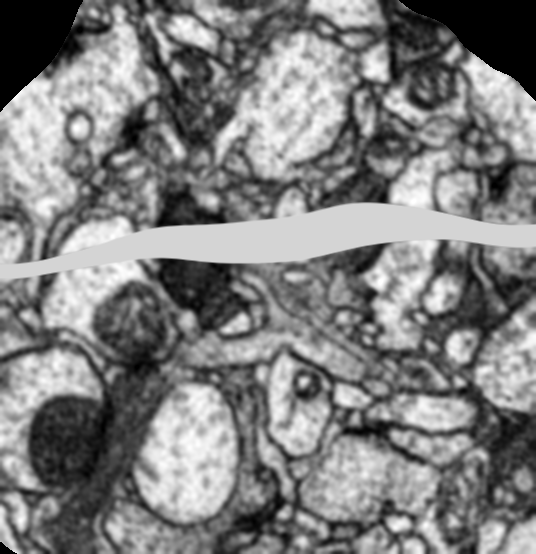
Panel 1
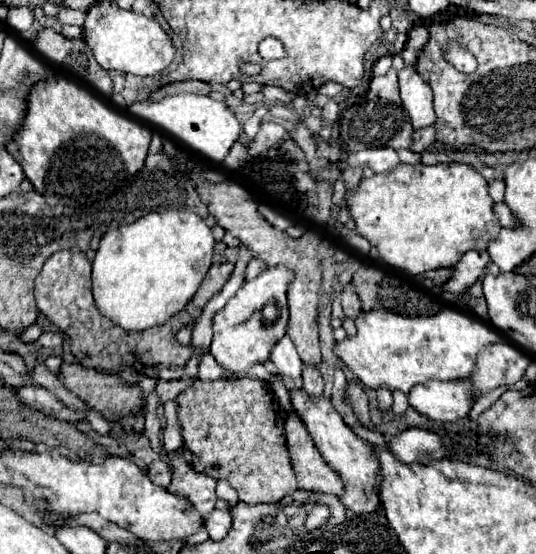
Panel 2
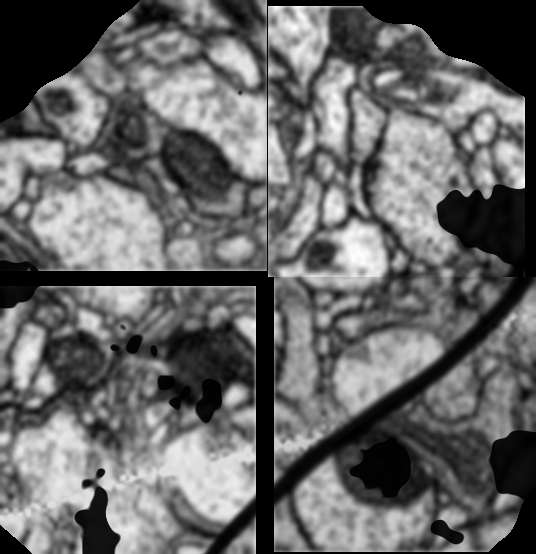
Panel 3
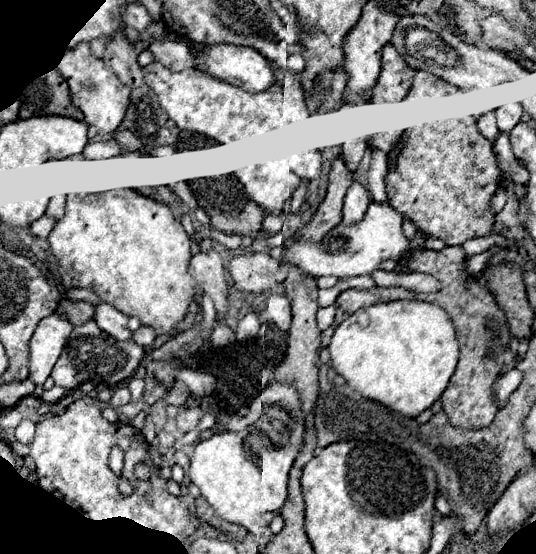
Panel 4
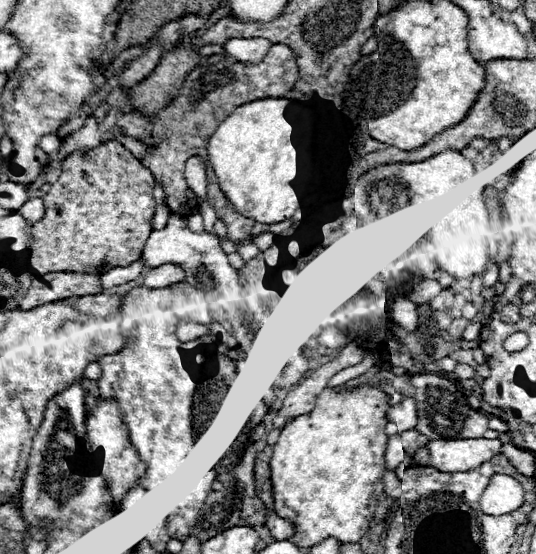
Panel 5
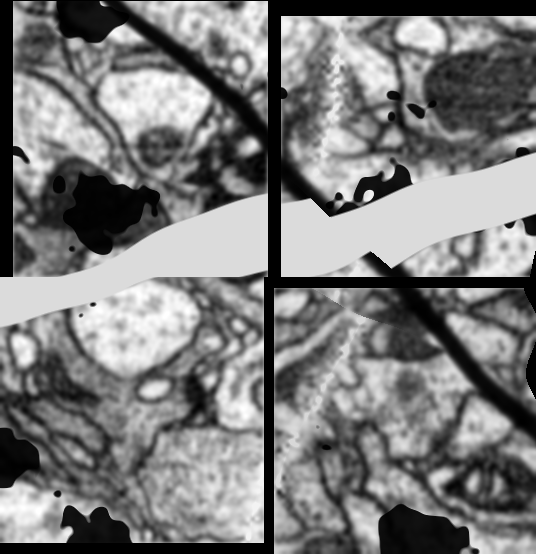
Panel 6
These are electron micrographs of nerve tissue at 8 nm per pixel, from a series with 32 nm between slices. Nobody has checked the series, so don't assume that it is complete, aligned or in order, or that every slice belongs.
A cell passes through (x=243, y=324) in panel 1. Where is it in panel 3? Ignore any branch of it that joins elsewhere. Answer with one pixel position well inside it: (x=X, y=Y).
(x=249, y=327)

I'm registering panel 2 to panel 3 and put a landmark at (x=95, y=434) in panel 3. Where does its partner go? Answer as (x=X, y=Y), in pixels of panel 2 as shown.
(x=312, y=83)

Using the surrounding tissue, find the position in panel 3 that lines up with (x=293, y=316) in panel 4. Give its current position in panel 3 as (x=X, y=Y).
(x=287, y=334)

